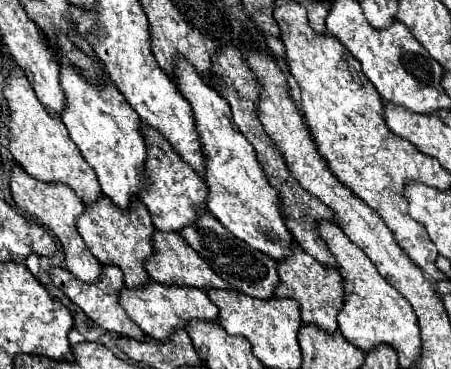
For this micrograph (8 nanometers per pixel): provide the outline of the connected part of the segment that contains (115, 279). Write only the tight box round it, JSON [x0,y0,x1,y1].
[50,264,144,340]

